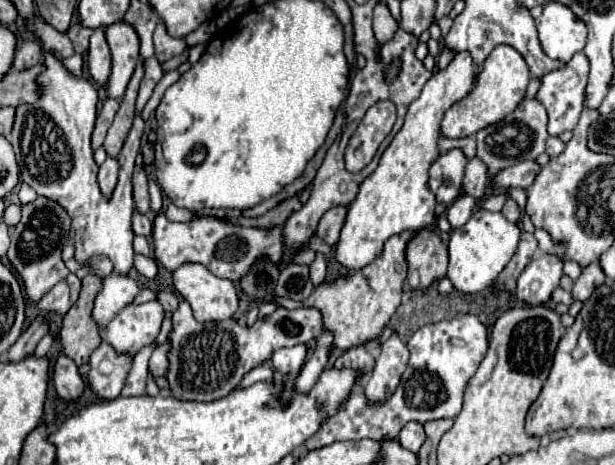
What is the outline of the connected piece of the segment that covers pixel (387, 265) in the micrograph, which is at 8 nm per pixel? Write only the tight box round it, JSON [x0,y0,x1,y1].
[303,230,417,350]

